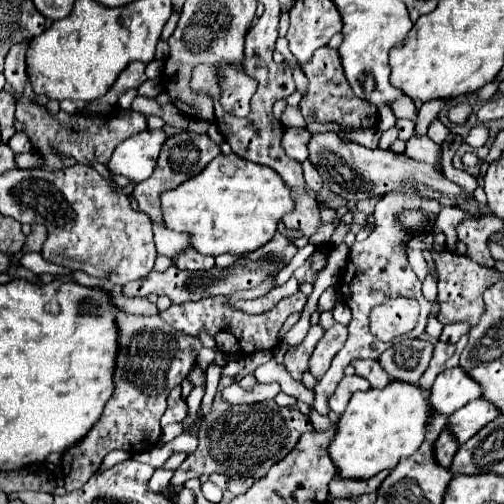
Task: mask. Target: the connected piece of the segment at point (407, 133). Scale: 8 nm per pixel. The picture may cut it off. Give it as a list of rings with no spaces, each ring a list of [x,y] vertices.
[[[397,119],[396,126],[399,129],[398,138],[407,141],[414,133],[415,123],[409,119]]]

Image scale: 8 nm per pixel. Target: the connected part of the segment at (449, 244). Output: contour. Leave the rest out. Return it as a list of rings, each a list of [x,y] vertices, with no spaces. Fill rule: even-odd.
[[[442,207],[435,225],[443,230],[447,235],[447,241],[445,242],[446,249],[452,251],[453,245],[456,243],[457,234],[456,228],[463,219],[469,218],[469,215],[462,209],[457,207]]]

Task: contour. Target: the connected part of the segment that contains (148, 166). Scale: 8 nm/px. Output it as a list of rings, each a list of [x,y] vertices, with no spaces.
[[[147,129],[141,131],[139,135],[131,135],[131,139],[125,139],[113,151],[113,157],[109,159],[109,169],[113,173],[125,175],[127,179],[133,179],[135,183],[145,181],[155,169],[165,139],[167,133],[163,129],[157,131]]]

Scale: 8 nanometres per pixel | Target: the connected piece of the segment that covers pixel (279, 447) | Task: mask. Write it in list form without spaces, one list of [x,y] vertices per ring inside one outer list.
[[[217,389],[213,407],[205,415],[199,427],[197,449],[177,467],[171,485],[183,485],[197,477],[209,477],[211,473],[223,473],[229,477],[263,477],[271,465],[283,459],[299,441],[301,433],[313,431],[311,421],[295,407],[279,407],[275,401],[263,401],[255,405],[231,405],[221,397]]]

